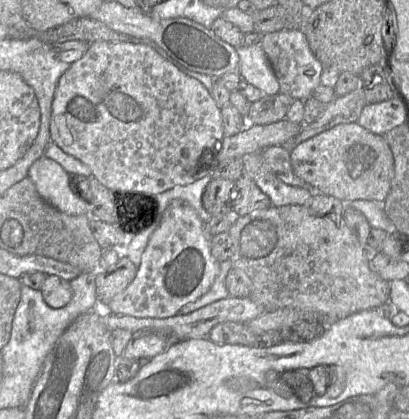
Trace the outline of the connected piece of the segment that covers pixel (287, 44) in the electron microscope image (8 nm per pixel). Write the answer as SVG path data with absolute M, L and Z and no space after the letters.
M302 29L281 30L264 34L260 44L272 66L282 94L294 100L306 100L321 84L323 65L312 53Z

